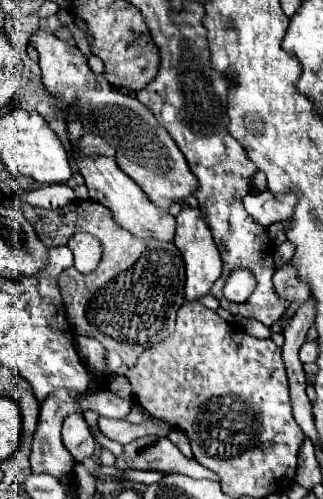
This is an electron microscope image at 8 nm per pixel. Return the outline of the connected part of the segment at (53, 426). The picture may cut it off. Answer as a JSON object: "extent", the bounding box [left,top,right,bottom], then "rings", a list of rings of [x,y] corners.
{"extent":[29,389,81,479],"rings":[[[57,389],[55,393],[51,393],[51,397],[47,397],[47,401],[41,403],[39,423],[33,433],[33,445],[31,445],[31,457],[29,457],[33,473],[49,473],[59,479],[59,477],[67,477],[73,471],[75,461],[61,441],[61,425],[67,415],[81,413],[79,405],[75,405],[75,397],[81,397],[81,393],[67,393],[67,389]]]}

